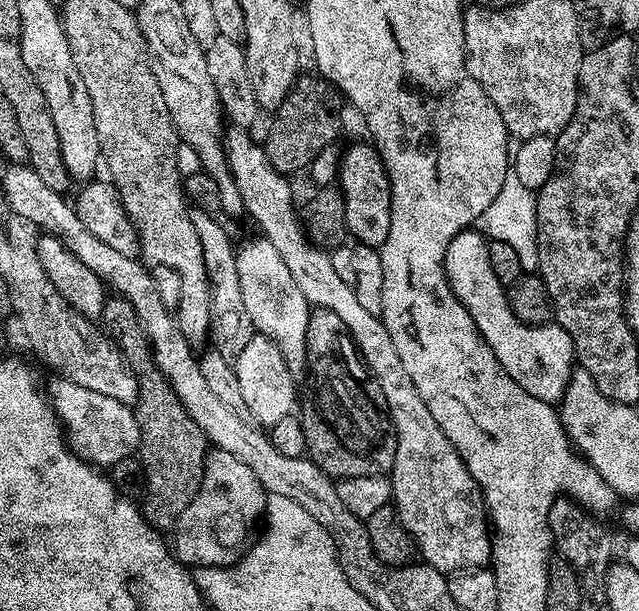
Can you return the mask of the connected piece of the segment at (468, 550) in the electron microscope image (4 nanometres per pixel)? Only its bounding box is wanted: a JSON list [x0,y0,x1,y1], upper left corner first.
[223,128,493,576]

